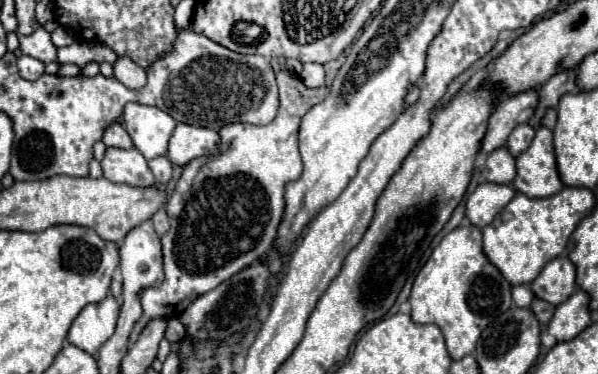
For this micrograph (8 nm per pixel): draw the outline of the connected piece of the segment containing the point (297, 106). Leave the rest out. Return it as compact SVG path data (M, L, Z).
M279 71L281 105L269 125L231 123L221 127L221 143L213 155L193 159L167 201L171 229L161 237L165 281L141 295L143 317L131 331L133 345L151 319L181 315L191 301L227 281L239 269L271 249L277 225L285 209L285 183L295 181L301 171L297 133L303 115L325 99L325 87L311 89L291 71Z

